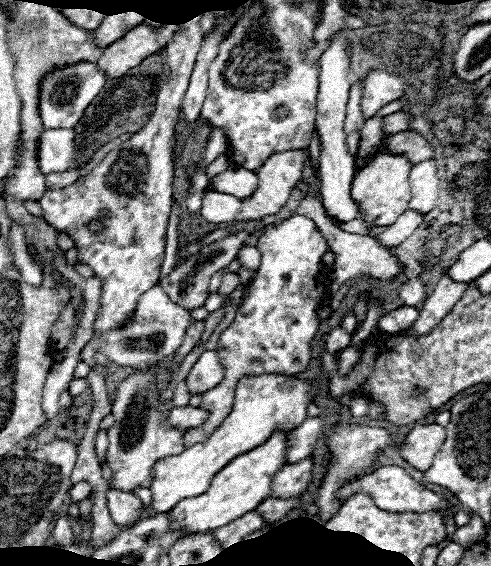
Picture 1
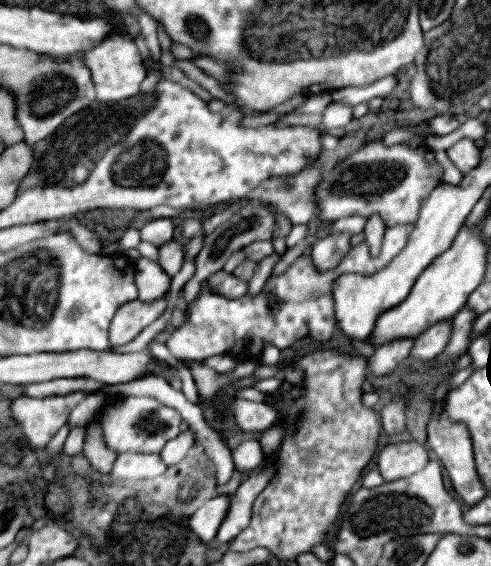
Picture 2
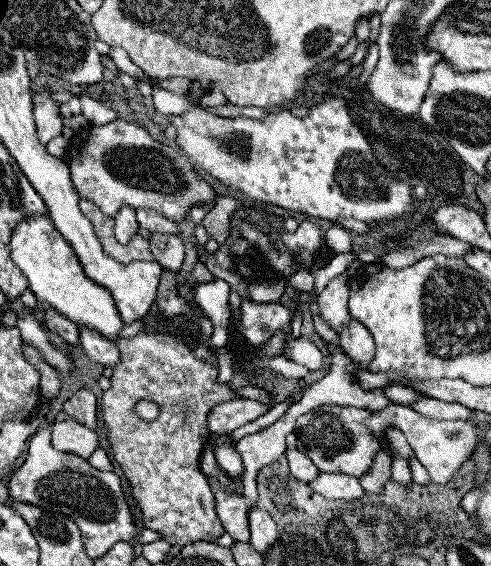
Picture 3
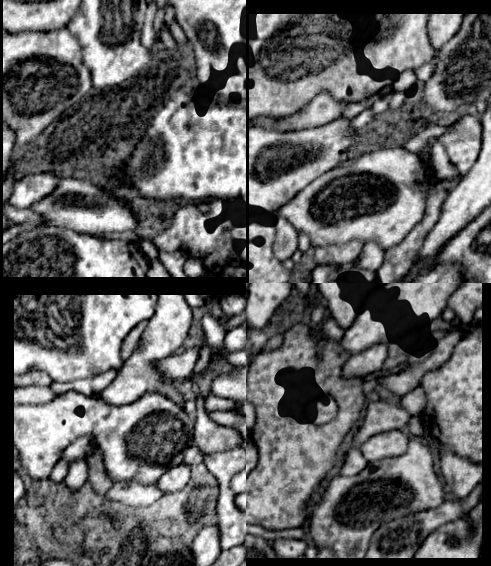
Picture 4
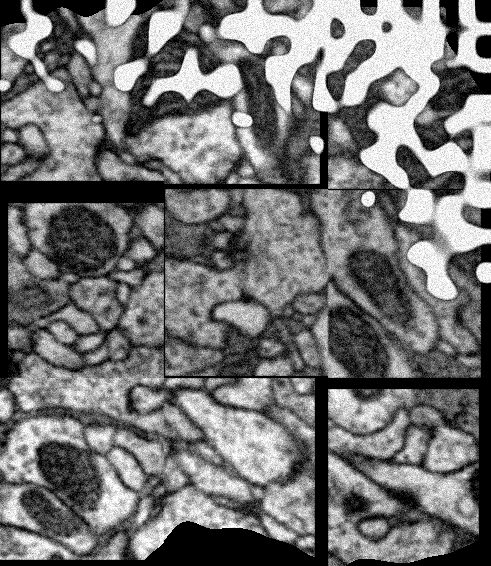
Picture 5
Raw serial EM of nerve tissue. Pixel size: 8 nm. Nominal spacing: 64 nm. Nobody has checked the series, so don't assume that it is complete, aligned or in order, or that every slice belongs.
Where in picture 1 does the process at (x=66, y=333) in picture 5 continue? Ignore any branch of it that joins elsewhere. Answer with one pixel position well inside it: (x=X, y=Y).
(x=413, y=291)

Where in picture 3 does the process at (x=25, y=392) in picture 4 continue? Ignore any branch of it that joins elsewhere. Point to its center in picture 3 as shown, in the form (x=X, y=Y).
(x=437, y=411)

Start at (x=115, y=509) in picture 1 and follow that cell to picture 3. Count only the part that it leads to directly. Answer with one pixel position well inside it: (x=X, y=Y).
(x=46, y=114)

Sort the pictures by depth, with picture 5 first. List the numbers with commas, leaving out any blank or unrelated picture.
5, 4, 3, 2, 1

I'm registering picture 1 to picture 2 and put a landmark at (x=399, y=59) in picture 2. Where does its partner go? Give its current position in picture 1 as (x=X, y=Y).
(x=18, y=433)

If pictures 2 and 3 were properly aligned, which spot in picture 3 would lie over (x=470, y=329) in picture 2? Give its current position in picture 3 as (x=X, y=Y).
(x=16, y=303)

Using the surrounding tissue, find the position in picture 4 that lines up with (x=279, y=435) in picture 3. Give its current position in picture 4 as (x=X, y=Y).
(x=208, y=442)

